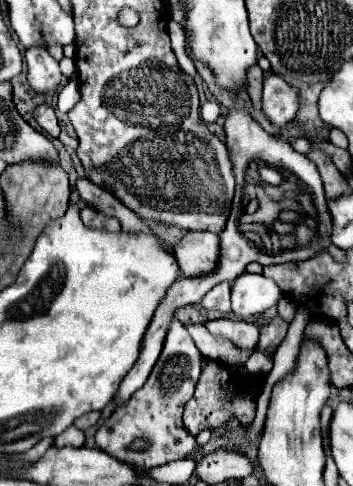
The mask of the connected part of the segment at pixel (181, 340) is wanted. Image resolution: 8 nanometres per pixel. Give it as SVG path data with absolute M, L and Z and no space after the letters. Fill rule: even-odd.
M174 318L164 342L164 350L154 370L150 372L146 384L140 390L136 390L124 406L116 408L112 416L106 418L104 424L98 428L96 432L98 448L104 450L108 456L142 470L196 454L198 442L182 426L182 410L186 400L190 400L194 394L194 386L202 374L202 360L206 358L196 348L184 324L180 324ZM136 438L144 438L148 446L142 450L132 450L130 446Z

